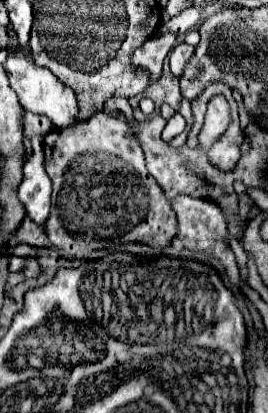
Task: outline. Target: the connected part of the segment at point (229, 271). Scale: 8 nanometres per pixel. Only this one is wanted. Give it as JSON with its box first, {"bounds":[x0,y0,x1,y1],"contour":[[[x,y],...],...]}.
{"bounds":[171,195,239,285],"contour":[[[179,195],[171,201],[177,219],[179,219],[179,241],[191,249],[191,251],[203,251],[207,255],[213,255],[221,261],[225,275],[229,277],[231,283],[239,285],[239,269],[235,263],[235,255],[229,247],[229,233],[227,233],[227,223],[225,223],[225,215],[219,207],[215,207],[213,201],[207,199],[195,199],[195,197],[187,197],[187,195]]]}

